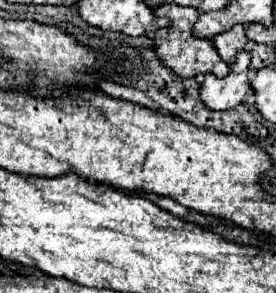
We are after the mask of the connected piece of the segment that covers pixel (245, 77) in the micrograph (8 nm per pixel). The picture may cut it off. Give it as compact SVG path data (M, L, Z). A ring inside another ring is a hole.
M240 51L228 77L218 79L212 73L204 77L200 97L204 97L204 103L210 109L224 111L224 109L232 109L246 101L246 97L252 93L250 59L252 55L248 51Z

